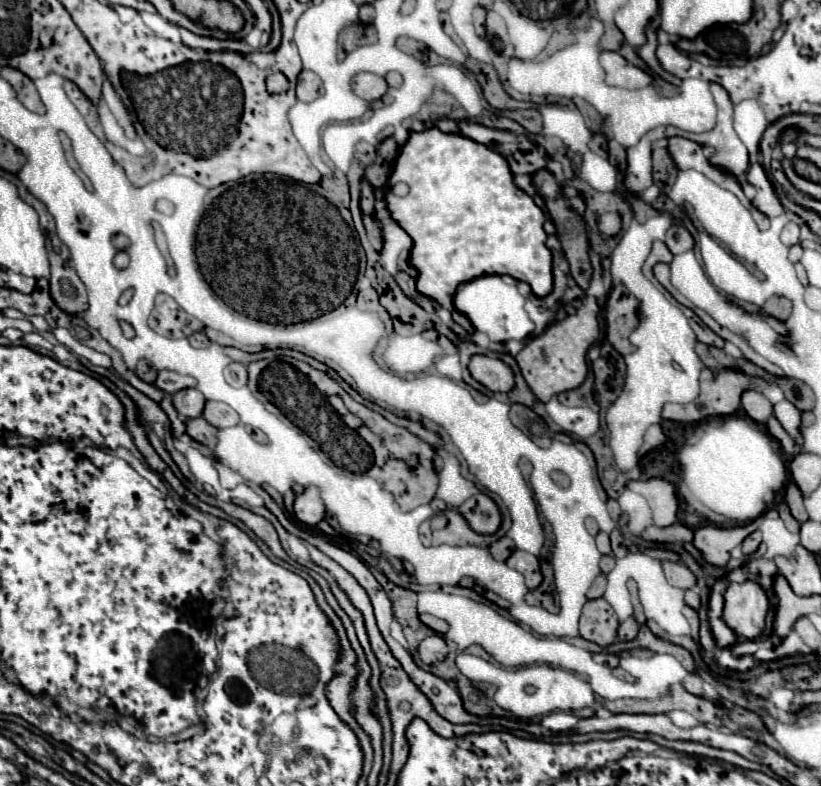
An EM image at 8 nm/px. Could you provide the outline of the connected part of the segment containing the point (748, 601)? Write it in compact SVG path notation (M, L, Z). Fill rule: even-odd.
M751 580L743 582L743 584L737 584L737 582L731 582L727 592L725 592L725 608L723 608L723 620L725 624L741 638L747 638L747 640L755 640L763 630L765 630L765 616L767 616L767 610L769 610L769 600L763 592L763 588Z

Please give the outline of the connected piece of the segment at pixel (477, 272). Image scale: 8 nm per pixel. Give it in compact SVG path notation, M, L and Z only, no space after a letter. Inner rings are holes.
M437 128L411 132L409 140L399 150L399 156L395 160L393 172L389 176L389 188L391 190L387 190L385 194L389 214L413 238L409 264L419 272L417 290L439 302L443 308L447 308L453 320L469 334L475 332L471 322L451 304L451 296L459 284L485 274L507 274L515 280L529 284L533 294L539 298L551 292L553 272L551 272L551 252L545 246L547 238L543 230L545 216L529 196L521 194L513 186L509 164L501 154L465 136L445 134ZM399 182L407 184L409 188L405 196L397 196L393 192L393 186Z

